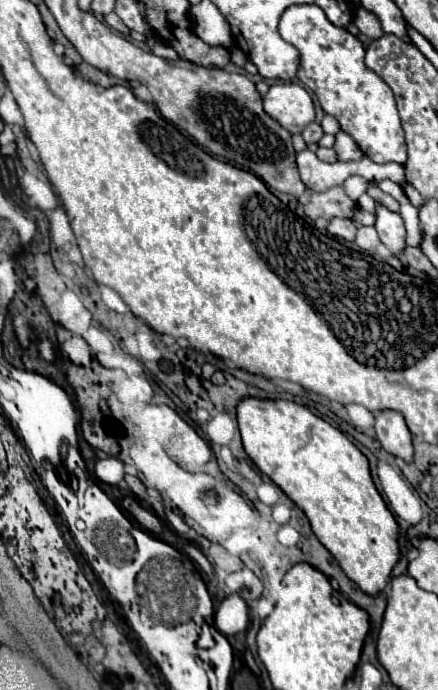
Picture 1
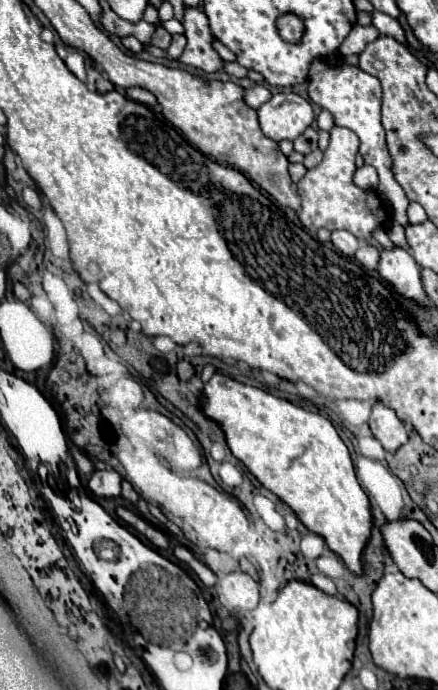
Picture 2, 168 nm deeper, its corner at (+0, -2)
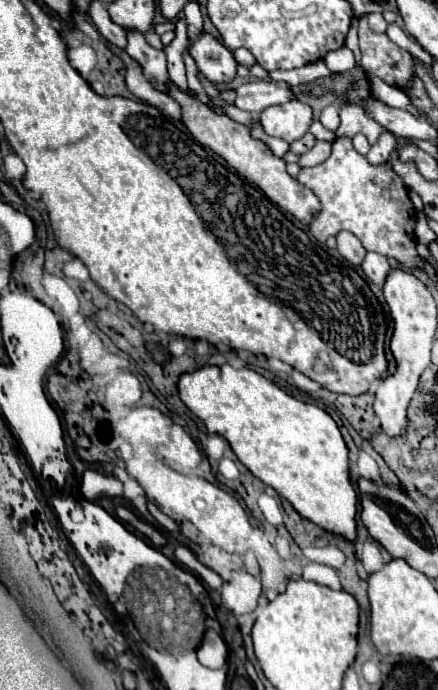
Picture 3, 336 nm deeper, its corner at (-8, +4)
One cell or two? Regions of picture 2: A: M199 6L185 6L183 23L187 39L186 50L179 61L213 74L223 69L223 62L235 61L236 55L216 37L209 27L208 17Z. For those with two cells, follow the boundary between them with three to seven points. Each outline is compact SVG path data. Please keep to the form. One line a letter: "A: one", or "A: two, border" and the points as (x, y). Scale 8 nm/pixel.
A: two, border (213, 37), (211, 45), (223, 61)

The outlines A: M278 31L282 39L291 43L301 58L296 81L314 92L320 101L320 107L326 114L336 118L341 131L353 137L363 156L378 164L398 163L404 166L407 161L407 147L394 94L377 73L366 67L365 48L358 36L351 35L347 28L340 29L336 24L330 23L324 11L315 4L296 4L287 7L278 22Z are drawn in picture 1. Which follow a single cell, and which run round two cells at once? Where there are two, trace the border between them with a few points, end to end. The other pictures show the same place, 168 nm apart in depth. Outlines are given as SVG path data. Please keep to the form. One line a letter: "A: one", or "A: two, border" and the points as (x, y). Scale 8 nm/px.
A: one

